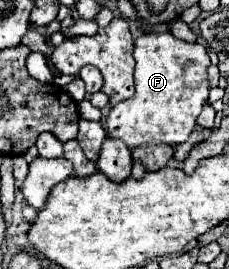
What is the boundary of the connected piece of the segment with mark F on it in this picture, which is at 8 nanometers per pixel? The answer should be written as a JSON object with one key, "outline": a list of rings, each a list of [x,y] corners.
{"outline":[[[143,33],[135,41],[133,57],[137,63],[135,65],[135,95],[131,99],[117,103],[111,109],[107,117],[107,135],[125,141],[129,149],[135,149],[141,143],[149,143],[149,141],[163,141],[167,145],[179,145],[187,141],[209,95],[207,67],[211,65],[211,59],[209,59],[207,47],[203,43],[181,41],[173,37],[171,33]]]}

